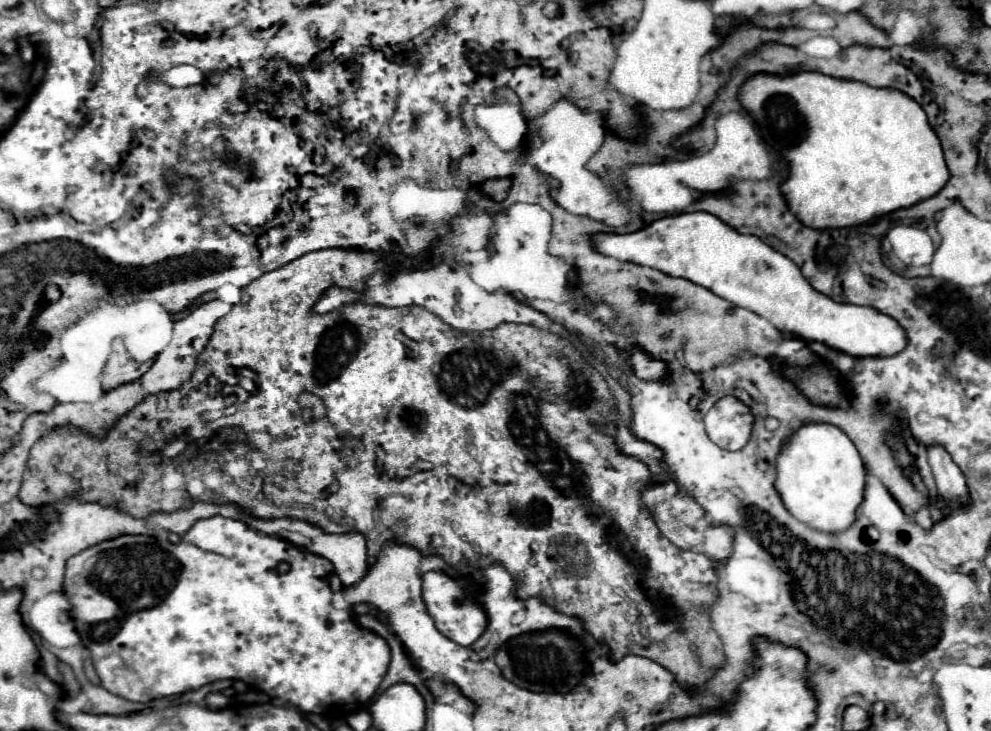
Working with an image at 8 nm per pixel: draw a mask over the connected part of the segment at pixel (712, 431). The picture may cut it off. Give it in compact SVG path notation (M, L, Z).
M729 395L709 409L705 415L705 429L709 439L721 449L737 451L745 447L751 437L753 413L743 401Z

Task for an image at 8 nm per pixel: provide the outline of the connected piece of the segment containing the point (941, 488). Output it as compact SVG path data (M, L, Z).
M927 445L927 463L937 483L937 497L949 507L969 505L965 477L943 445Z

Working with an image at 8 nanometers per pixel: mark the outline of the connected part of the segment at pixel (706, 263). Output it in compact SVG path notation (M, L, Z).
M693 211L693 213L679 213L679 215L667 215L661 217L647 227L633 231L633 233L595 233L591 237L591 243L595 251L601 255L629 261L637 265L645 265L651 269L657 269L671 277L683 277L689 279L715 295L735 303L737 307L745 307L767 321L771 321L783 335L793 335L805 341L819 341L831 351L843 351L851 357L891 357L901 353L907 347L907 333L905 329L889 315L873 309L873 307L861 307L851 303L837 303L831 297L815 291L805 277L801 275L799 267L787 259L783 253L771 249L767 243L763 243L755 235L741 235L735 229L731 229L727 223L719 221L715 215L705 211Z

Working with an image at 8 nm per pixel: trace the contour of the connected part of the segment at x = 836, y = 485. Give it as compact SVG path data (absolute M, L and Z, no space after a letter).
M803 423L793 431L781 445L781 451L775 461L775 491L779 493L785 509L801 523L821 533L843 533L847 531L857 517L857 507L863 501L865 491L865 467L863 459L853 445L853 441L831 423Z

